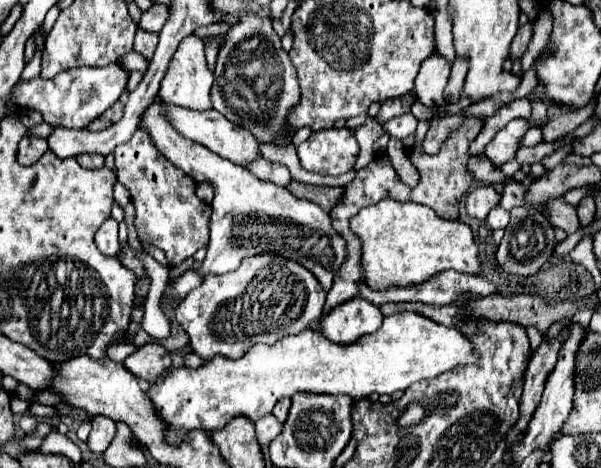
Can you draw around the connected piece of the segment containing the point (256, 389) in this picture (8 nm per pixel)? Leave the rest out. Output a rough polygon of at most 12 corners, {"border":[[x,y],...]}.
{"border":[[418,313],[338,347],[306,329],[148,389],[168,443],[294,393],[364,399],[476,363]]}

